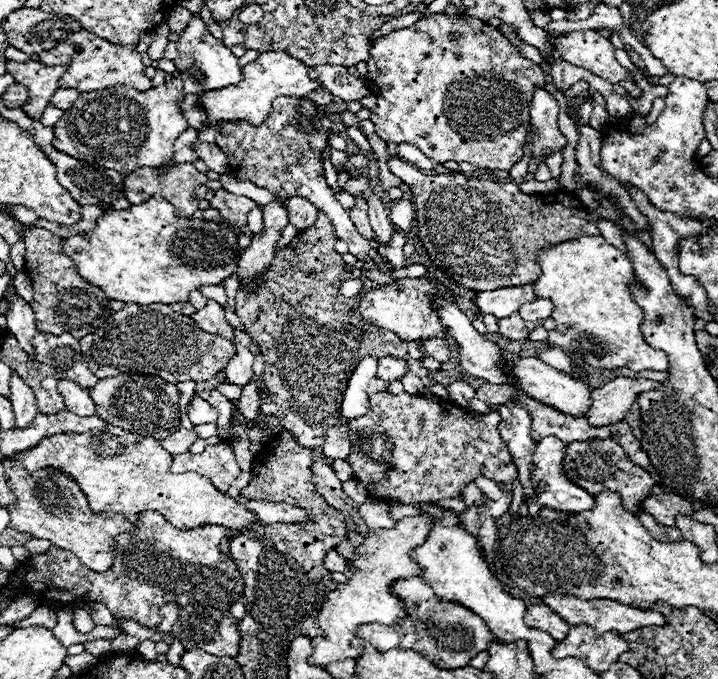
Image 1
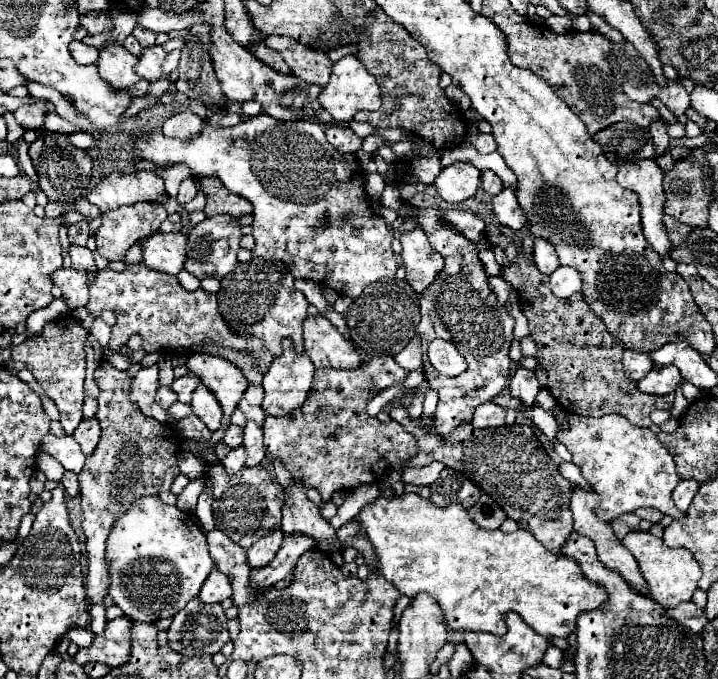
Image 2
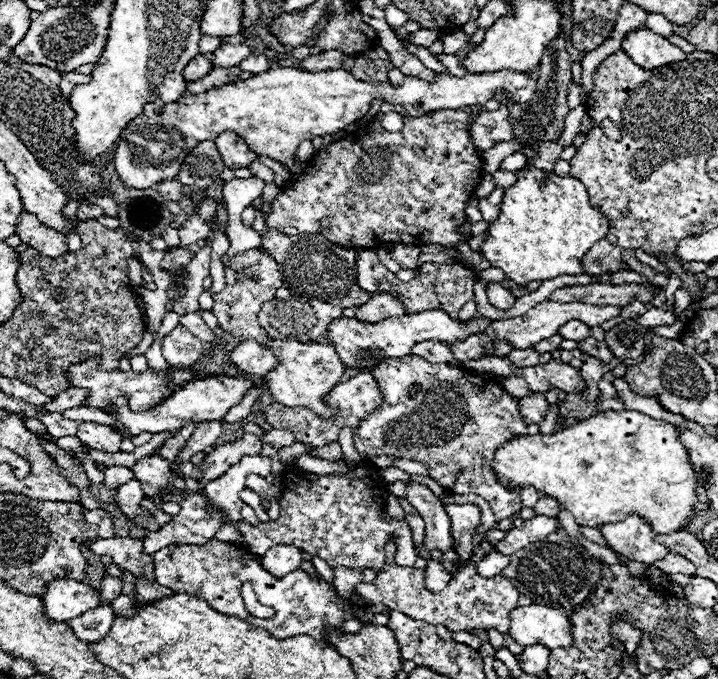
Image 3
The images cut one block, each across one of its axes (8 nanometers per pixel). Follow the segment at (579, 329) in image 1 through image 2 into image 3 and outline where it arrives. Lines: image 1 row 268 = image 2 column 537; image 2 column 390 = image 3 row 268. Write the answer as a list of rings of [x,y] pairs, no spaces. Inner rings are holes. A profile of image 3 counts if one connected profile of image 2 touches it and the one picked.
[[[532,168],[520,172],[516,184],[504,190],[500,214],[490,224],[482,254],[518,286],[564,274],[578,276],[584,274],[582,256],[608,234],[608,228],[608,218],[590,204],[586,188],[576,178],[560,178]]]

